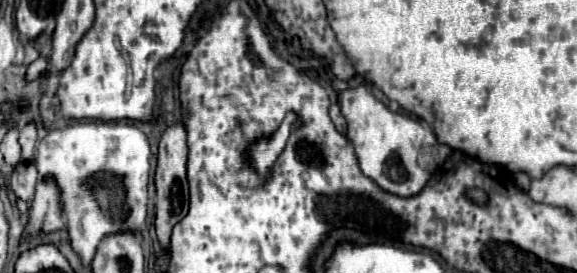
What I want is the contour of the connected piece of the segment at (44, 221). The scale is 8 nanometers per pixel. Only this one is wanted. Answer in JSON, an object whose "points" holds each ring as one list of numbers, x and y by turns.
{"points":[[43,177,37,183,35,199,29,207,27,217,23,219,25,229,31,235,39,231,51,233,55,229,65,229,65,219,63,219,59,197,61,197,61,191,57,189,57,183,53,181,53,177]]}

